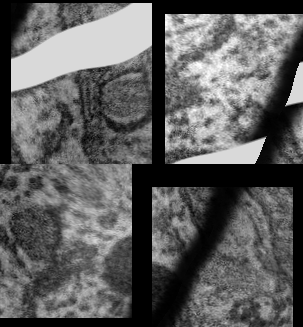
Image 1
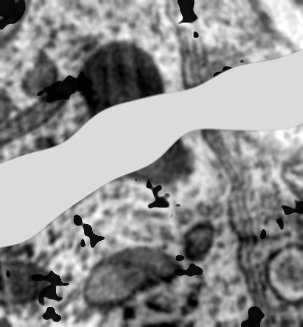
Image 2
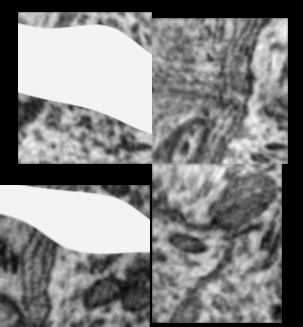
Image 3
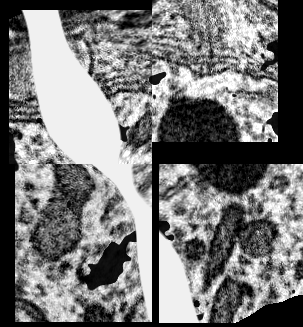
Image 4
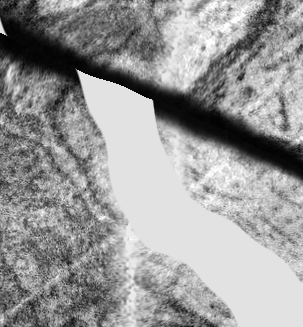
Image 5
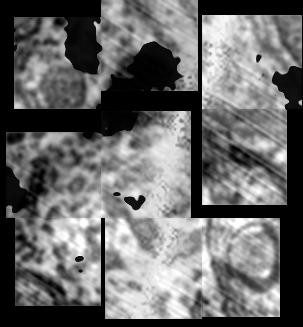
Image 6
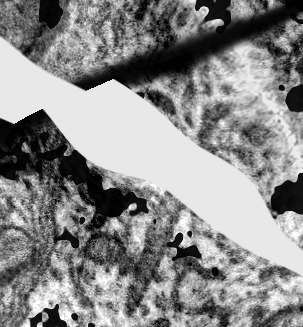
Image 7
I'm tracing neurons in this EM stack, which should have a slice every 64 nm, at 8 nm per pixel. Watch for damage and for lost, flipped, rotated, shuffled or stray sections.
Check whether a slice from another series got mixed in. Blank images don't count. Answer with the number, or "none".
5

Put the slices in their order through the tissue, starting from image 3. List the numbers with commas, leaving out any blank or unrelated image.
3, 7, 6, 1, 4, 2

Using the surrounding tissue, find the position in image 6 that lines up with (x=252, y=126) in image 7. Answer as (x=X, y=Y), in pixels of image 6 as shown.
(x=79, y=177)

